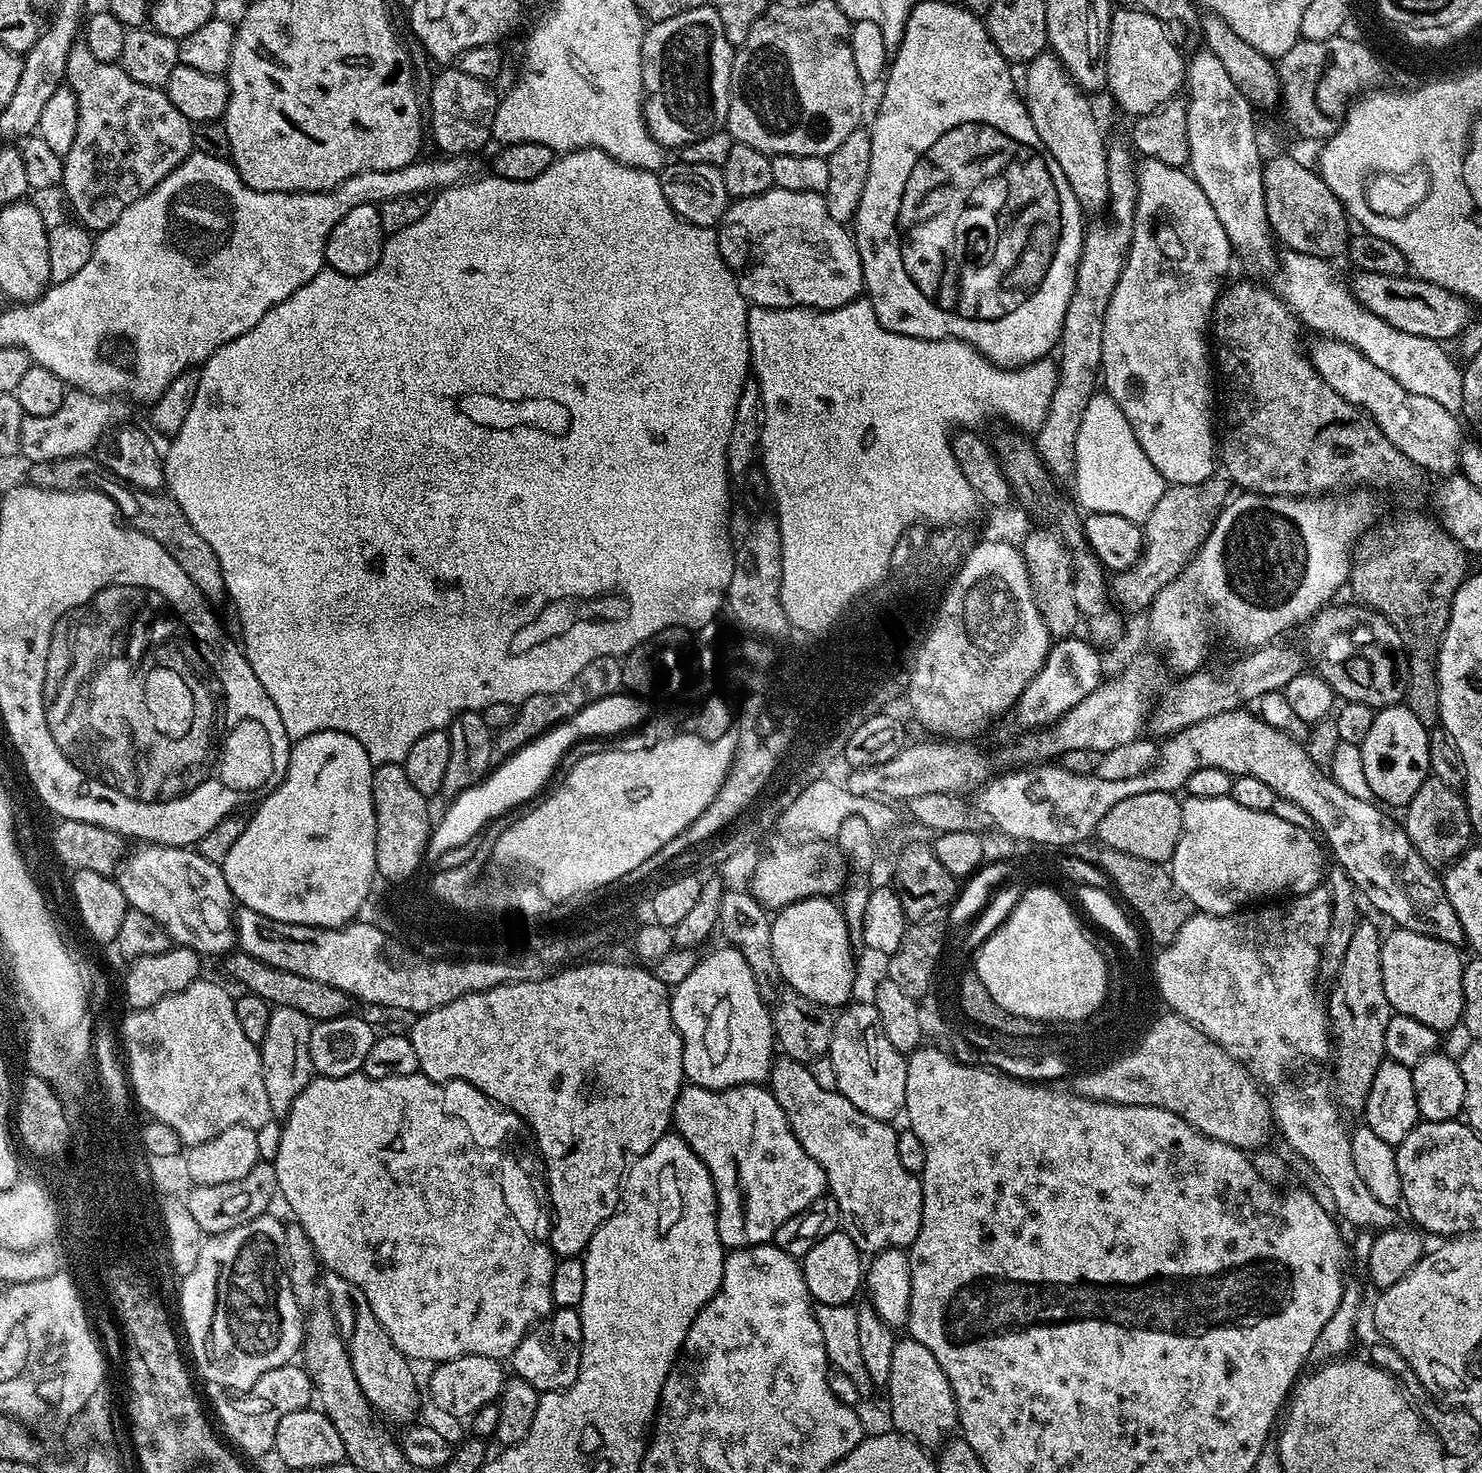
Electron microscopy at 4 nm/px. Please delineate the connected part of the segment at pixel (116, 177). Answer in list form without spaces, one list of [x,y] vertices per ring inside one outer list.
[[[83,42],[73,43],[66,58],[64,79],[78,98],[78,134],[74,134],[74,146],[70,146],[63,157],[62,189],[76,211],[75,219],[99,234],[114,226],[126,206],[138,202],[138,198],[154,190],[154,186],[158,186],[170,170],[174,170],[194,151],[193,125],[172,105],[167,92],[134,82],[130,74],[121,70],[119,63],[98,62]]]

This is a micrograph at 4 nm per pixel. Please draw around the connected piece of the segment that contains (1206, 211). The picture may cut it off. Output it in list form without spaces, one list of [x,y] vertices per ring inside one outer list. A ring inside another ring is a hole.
[[[1149,156],[1143,157],[1136,164],[1136,220],[1132,223],[1132,246],[1128,249],[1128,258],[1122,274],[1118,278],[1118,286],[1114,288],[1114,294],[1108,303],[1108,309],[1104,315],[1104,329],[1102,330],[1102,388],[1112,401],[1119,406],[1122,414],[1130,422],[1134,430],[1134,438],[1142,446],[1146,458],[1162,474],[1162,478],[1169,485],[1201,484],[1217,471],[1218,468],[1218,440],[1212,437],[1212,420],[1214,424],[1214,404],[1212,408],[1212,388],[1208,385],[1208,364],[1210,368],[1210,344],[1204,341],[1204,332],[1209,331],[1212,311],[1208,305],[1216,303],[1217,296],[1222,291],[1220,279],[1228,272],[1228,267],[1234,264],[1234,253],[1230,242],[1226,238],[1226,230],[1222,222],[1218,222],[1218,214],[1214,214],[1214,206],[1210,206],[1210,198],[1202,194],[1202,186],[1198,186],[1196,179],[1185,171],[1184,168],[1166,166],[1166,162],[1158,162]]]

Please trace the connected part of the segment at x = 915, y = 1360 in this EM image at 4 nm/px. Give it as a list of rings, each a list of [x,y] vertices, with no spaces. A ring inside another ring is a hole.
[[[911,1338],[897,1339],[894,1354],[890,1354],[890,1378],[886,1391],[888,1408],[892,1411],[891,1427],[905,1436],[911,1436],[917,1444],[939,1445],[952,1432],[951,1428],[957,1427],[956,1396],[942,1366],[938,1366],[938,1358],[934,1358],[922,1342]]]

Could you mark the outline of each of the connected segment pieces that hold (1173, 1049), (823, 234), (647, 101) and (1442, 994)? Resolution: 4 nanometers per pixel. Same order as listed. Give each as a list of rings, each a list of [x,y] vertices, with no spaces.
[[[1175,1014],[1161,1015],[1154,1025],[1146,1027],[1146,1038],[1142,1039],[1135,1055],[1129,1055],[1127,1060],[1121,1060],[1115,1067],[1107,1068],[1102,1076],[1105,1083],[1097,1085],[1095,1092],[1092,1092],[1095,1100],[1105,1100],[1108,1104],[1141,1104],[1147,1108],[1170,1110],[1170,1114],[1178,1114],[1178,1118],[1194,1126],[1194,1130],[1241,1150],[1263,1149],[1272,1132],[1274,1136],[1272,1104],[1261,1085],[1223,1048],[1203,1036],[1189,1020],[1183,1020]]]
[[[774,186],[761,196],[733,199],[715,233],[722,258],[749,305],[827,310],[851,304],[865,291],[853,233],[830,218],[819,192],[795,192]]]
[[[715,7],[691,8],[647,25],[642,42],[644,121],[661,146],[679,150],[727,125],[733,55]]]
[[[1394,928],[1391,929],[1391,933],[1388,933],[1383,937],[1380,945],[1380,958],[1382,960],[1382,978],[1383,978],[1383,989],[1386,992],[1386,998],[1390,1002],[1393,1011],[1397,1015],[1406,1017],[1412,1017],[1415,1021],[1422,1022],[1424,1025],[1430,1026],[1432,1029],[1439,1032],[1446,1032],[1455,1023],[1458,1024],[1463,1019],[1464,1010],[1464,995],[1462,994],[1462,982],[1461,978],[1464,977],[1464,960],[1461,959],[1458,952],[1459,949],[1450,943],[1442,942],[1440,939],[1430,938],[1428,935],[1420,935],[1414,931],[1408,931],[1405,928]]]

